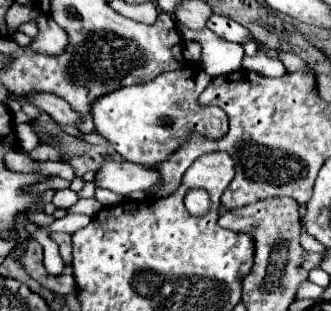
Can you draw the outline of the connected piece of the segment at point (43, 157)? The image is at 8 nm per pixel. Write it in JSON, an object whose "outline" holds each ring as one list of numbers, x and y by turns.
{"outline":[[39,145,35,151,29,153,33,159,39,159,39,161,57,161,57,151,49,145]]}

